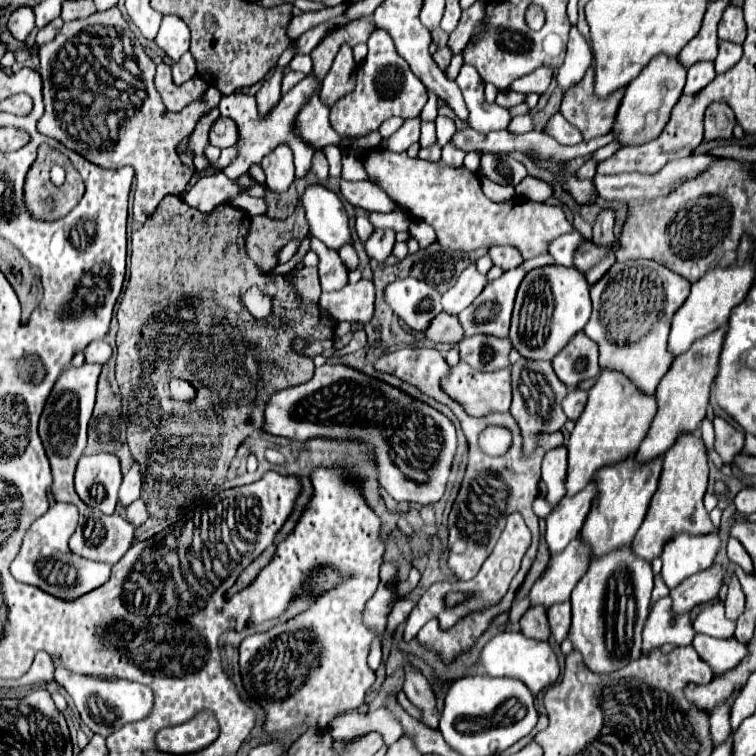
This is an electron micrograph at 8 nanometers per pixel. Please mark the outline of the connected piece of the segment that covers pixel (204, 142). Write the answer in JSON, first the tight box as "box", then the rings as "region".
{"box":[189,107,219,155],"region":[[[217,107],[213,109],[213,111],[209,111],[209,113],[205,113],[201,119],[199,119],[199,123],[197,123],[197,127],[195,127],[195,131],[189,135],[189,149],[193,151],[193,155],[203,155],[203,149],[205,147],[209,147],[209,129],[211,129],[211,125],[213,125],[213,121],[219,117],[219,111],[217,111]]]}

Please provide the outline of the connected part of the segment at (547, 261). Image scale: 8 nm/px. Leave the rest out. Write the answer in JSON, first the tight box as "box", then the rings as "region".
{"box":[521,254,555,271],"region":[[[550,254],[540,255],[540,257],[533,258],[531,260],[524,261],[521,266],[529,271],[537,267],[544,267],[545,265],[555,264],[554,259]]]}

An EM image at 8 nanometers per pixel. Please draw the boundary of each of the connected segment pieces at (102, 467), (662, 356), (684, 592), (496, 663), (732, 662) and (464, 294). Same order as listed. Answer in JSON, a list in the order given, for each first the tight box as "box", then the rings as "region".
[{"box":[75,453,121,515],"region":[[[111,453],[83,455],[75,471],[75,491],[83,503],[111,515],[121,485],[119,459]]]},{"box":[585,259,691,395],"region":[[[645,259],[615,263],[591,287],[593,313],[585,335],[599,345],[601,369],[623,373],[643,395],[653,395],[657,383],[671,367],[667,335],[673,313],[685,303],[691,283],[681,275]]]},{"box":[671,567,725,615],"region":[[[709,567],[689,579],[685,583],[677,585],[671,589],[671,599],[673,599],[673,615],[683,615],[689,613],[697,603],[709,601],[719,593],[719,587],[725,579],[725,567]]]},{"box":[479,631,559,693],"region":[[[501,631],[497,633],[481,651],[479,655],[479,663],[483,667],[483,671],[489,677],[513,677],[523,681],[531,693],[539,693],[541,689],[553,685],[559,677],[559,665],[557,665],[557,657],[553,653],[553,649],[549,647],[549,643],[537,641],[537,639],[529,639],[519,631]]]},{"box":[693,635,747,673],"region":[[[695,635],[693,647],[699,651],[701,659],[709,667],[717,667],[719,673],[733,669],[747,655],[747,647],[735,637],[717,639],[711,635]]]},{"box":[441,263,487,315],"region":[[[471,263],[457,279],[457,283],[447,289],[441,297],[441,305],[443,311],[449,315],[457,315],[459,311],[463,311],[465,307],[469,307],[473,303],[473,299],[483,291],[483,287],[487,285],[485,275],[477,273],[475,265]]]}]

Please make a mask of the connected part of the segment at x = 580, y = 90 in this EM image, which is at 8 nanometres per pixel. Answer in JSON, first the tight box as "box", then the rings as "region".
{"box":[561,69,623,141],"region":[[[589,69],[581,83],[573,85],[565,93],[561,101],[561,113],[573,127],[581,131],[585,141],[603,137],[611,131],[621,95],[623,89],[611,93],[607,99],[599,99],[593,93],[593,69]]]}

